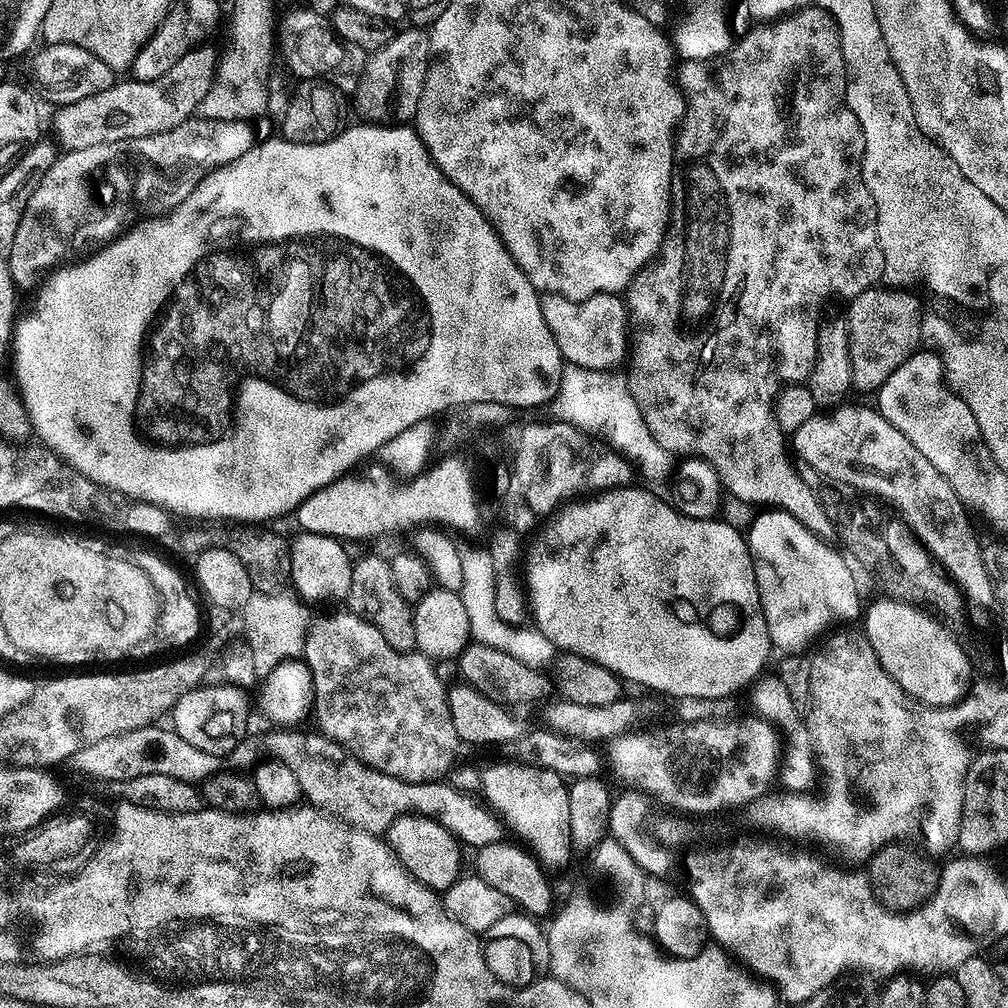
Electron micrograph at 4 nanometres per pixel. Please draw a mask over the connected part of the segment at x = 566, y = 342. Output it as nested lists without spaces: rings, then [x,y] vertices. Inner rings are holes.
[[[543,293],[540,297],[542,318],[546,318],[546,326],[550,334],[554,334],[554,342],[558,346],[561,357],[569,365],[592,370],[612,370],[616,363],[623,361],[630,346],[628,336],[628,312],[626,304],[617,293],[595,293],[585,300],[562,298],[562,294]]]

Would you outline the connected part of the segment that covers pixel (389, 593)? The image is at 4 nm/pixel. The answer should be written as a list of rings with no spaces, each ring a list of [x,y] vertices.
[[[364,556],[353,563],[353,584],[346,599],[347,607],[355,616],[361,616],[366,622],[378,626],[382,630],[382,638],[394,646],[399,652],[410,652],[416,648],[414,634],[414,608],[398,594],[398,586],[394,586],[394,574],[390,574],[390,559],[380,556]]]

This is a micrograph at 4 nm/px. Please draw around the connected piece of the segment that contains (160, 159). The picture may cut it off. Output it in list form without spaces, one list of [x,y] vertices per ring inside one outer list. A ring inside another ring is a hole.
[[[197,114],[174,126],[174,130],[166,130],[162,134],[65,151],[60,156],[62,167],[59,183],[51,185],[48,194],[45,212],[49,220],[45,225],[44,237],[35,237],[35,259],[37,256],[42,267],[51,269],[73,255],[70,245],[82,234],[96,232],[99,228],[106,234],[112,232],[113,219],[104,215],[102,208],[93,203],[91,187],[97,181],[105,180],[109,185],[116,183],[123,194],[134,190],[134,202],[140,206],[150,206],[153,210],[177,208],[212,169],[234,162],[234,158],[242,158],[246,150],[258,143],[258,135],[251,126],[247,120],[211,120]]]

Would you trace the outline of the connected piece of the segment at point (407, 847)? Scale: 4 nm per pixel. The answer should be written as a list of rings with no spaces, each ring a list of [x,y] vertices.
[[[414,815],[400,816],[388,828],[386,843],[393,854],[403,862],[405,868],[412,873],[412,877],[437,894],[447,892],[448,887],[462,875],[462,869],[460,869],[462,845],[460,841],[430,818]]]

